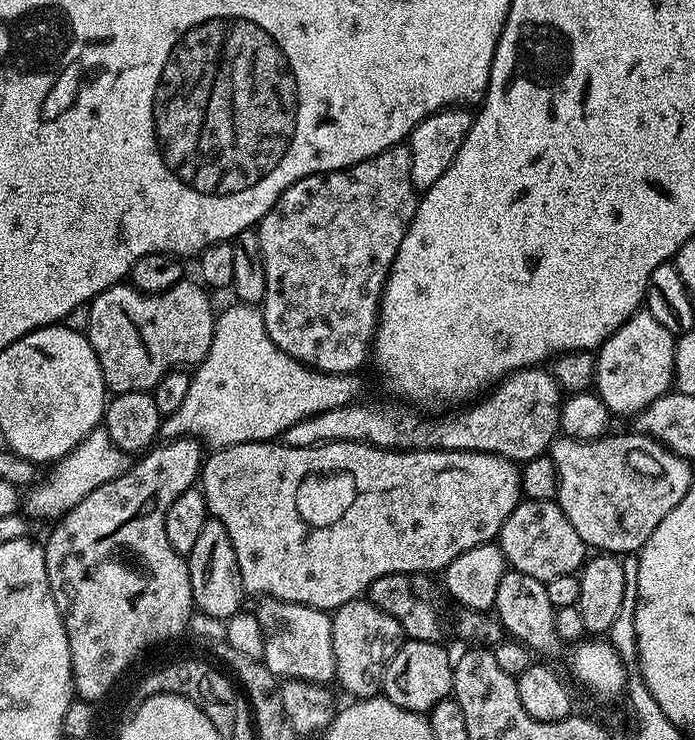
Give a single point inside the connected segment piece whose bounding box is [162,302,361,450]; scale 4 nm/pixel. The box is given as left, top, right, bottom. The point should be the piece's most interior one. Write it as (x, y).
(247, 389)

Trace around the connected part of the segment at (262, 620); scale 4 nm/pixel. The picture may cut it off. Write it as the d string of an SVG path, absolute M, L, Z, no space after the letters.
M264 598L257 604L260 605L255 606L254 613L264 635L263 662L268 669L277 678L327 685L336 675L331 615L323 608L285 600Z

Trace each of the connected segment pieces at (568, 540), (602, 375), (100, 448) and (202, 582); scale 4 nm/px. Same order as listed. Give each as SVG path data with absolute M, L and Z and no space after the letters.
M521 499L515 510L506 518L498 537L498 543L504 551L505 561L515 571L530 574L530 578L538 578L545 582L579 573L586 559L586 546L582 538L578 538L578 530L570 526L570 518L566 518L566 514L555 500Z
M646 310L636 312L626 321L622 327L615 329L612 337L604 344L601 344L595 353L596 378L594 391L602 398L609 413L620 416L632 416L644 411L650 402L654 402L660 396L665 396L674 384L674 371L676 361L677 337L673 336L666 326L662 326Z
M103 427L95 428L81 444L74 446L74 450L70 450L47 469L49 472L45 480L38 481L26 492L22 500L23 511L29 517L38 516L50 518L49 520L59 518L74 506L78 506L78 502L82 502L86 494L98 490L98 486L110 482L111 479L118 478L123 472L127 472L129 467L130 460L124 451L114 446Z
M211 518L206 521L194 541L194 550L186 553L186 559L192 603L201 613L228 621L245 607L246 593L238 570L238 558L234 554L234 542L230 542L230 534L226 534L226 526L222 526L222 522Z

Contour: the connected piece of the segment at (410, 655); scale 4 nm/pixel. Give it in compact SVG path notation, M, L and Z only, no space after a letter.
M405 639L384 671L383 695L390 702L421 714L426 714L439 701L447 699L452 691L454 662L442 645L432 640Z

